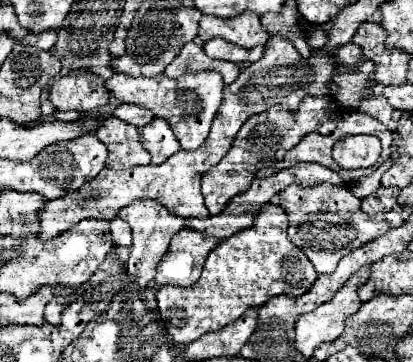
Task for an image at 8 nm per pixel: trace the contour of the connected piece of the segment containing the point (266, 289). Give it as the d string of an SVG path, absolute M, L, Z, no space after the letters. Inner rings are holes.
M268 204L256 216L256 226L220 242L208 258L200 280L190 288L160 286L156 300L168 334L178 344L190 344L206 332L216 332L238 320L248 308L258 308L270 298L286 294L300 296L318 280L312 262L288 240L288 214Z

